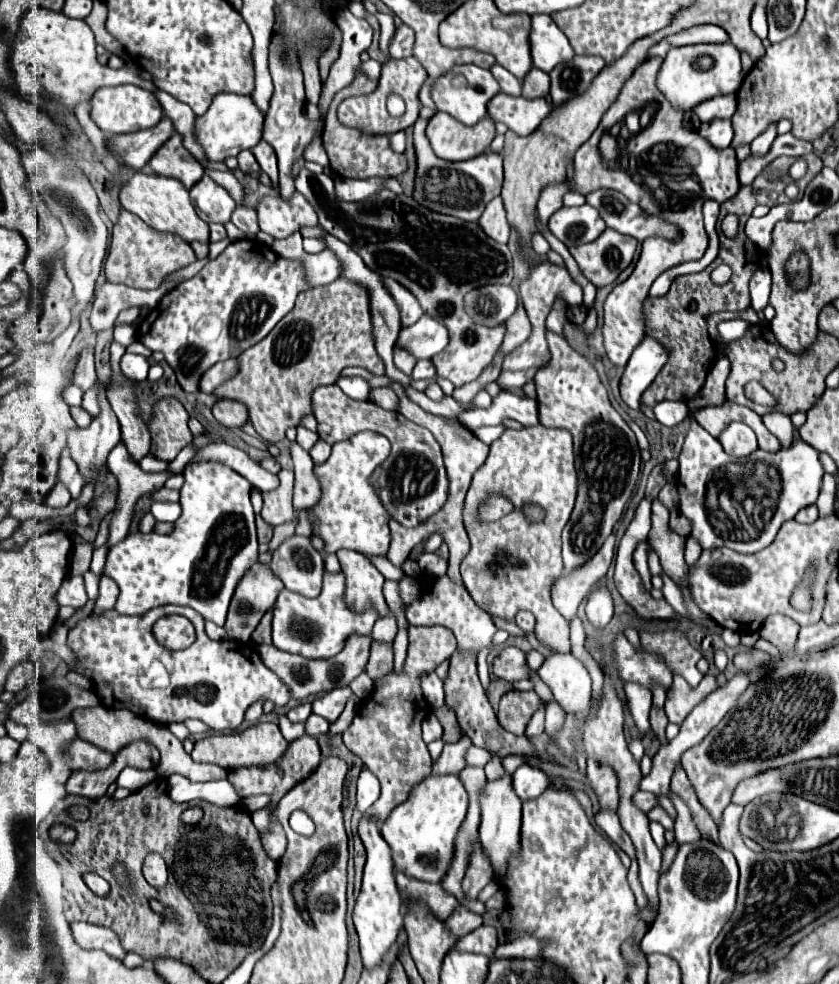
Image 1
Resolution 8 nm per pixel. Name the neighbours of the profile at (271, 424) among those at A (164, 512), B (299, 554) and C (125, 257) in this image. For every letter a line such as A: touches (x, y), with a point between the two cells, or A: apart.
A: apart
B: apart
C: apart

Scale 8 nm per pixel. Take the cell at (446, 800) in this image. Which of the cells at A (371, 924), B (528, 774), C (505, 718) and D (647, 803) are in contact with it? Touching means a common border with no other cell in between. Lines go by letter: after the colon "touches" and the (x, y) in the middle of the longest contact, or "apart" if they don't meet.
A: touches (388, 845)
B: apart
C: apart
D: apart

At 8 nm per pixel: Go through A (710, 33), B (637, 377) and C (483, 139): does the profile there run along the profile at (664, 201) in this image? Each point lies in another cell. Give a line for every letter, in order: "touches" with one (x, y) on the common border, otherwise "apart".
A: touches (653, 57)
B: touches (633, 349)
C: apart

